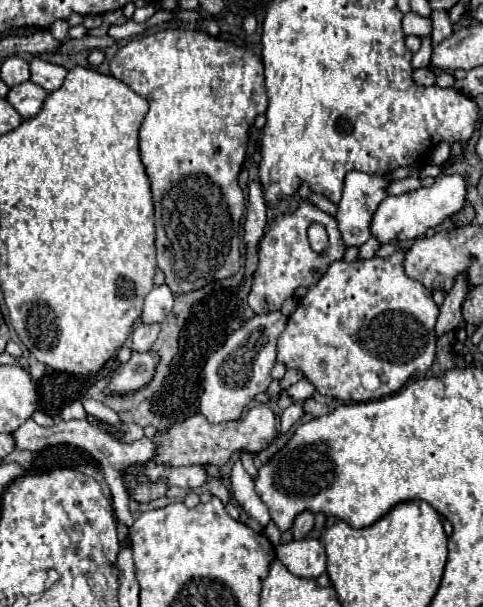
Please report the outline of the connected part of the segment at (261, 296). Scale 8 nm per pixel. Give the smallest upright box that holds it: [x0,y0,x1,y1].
[247,199,345,315]

